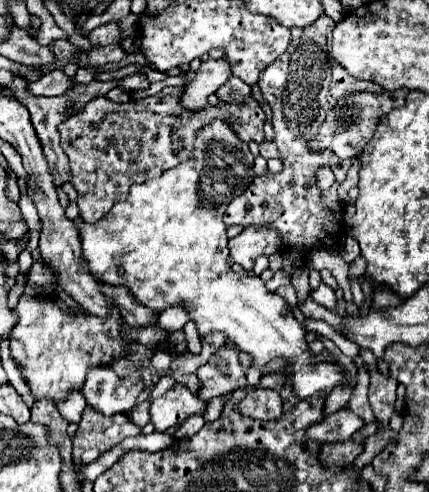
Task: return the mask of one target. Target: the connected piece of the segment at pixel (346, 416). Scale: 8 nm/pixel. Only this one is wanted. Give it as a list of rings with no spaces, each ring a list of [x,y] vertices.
[[[342,408],[324,418],[322,422],[312,424],[306,430],[306,436],[316,442],[344,442],[350,440],[350,436],[362,426],[364,422],[356,414],[352,414],[348,408]]]

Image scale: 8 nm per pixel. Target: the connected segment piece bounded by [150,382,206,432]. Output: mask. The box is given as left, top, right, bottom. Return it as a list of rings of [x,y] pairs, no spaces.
[[[174,384],[162,398],[154,400],[150,406],[150,416],[156,426],[156,432],[164,432],[170,426],[182,424],[192,414],[202,414],[206,402],[198,400],[186,384]]]

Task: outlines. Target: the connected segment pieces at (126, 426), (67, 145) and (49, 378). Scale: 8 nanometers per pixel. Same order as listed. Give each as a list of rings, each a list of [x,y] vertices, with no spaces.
[[[86,406],[74,436],[74,460],[90,464],[100,452],[106,452],[126,436],[138,436],[140,432],[142,428],[136,426],[128,414],[104,416],[92,406]]]
[[[164,88],[160,90],[158,94],[154,96],[148,96],[148,98],[142,98],[142,100],[134,100],[134,102],[124,102],[124,104],[118,104],[118,102],[112,102],[112,100],[106,100],[106,98],[94,98],[90,100],[76,116],[64,120],[58,130],[60,130],[60,138],[62,138],[62,148],[70,160],[70,184],[76,188],[78,192],[78,208],[80,208],[80,218],[84,222],[98,222],[100,218],[104,218],[112,206],[116,202],[122,202],[126,196],[128,196],[128,188],[132,184],[138,184],[138,182],[144,182],[144,180],[150,180],[150,178],[156,178],[160,176],[160,172],[172,168],[172,166],[178,166],[180,162],[184,162],[186,158],[190,158],[190,152],[192,152],[192,142],[194,142],[194,136],[196,132],[210,120],[214,118],[222,118],[226,122],[232,124],[232,128],[238,132],[238,136],[244,140],[244,142],[250,142],[250,140],[256,140],[256,142],[262,142],[264,140],[264,110],[260,108],[260,104],[254,100],[254,98],[248,98],[246,104],[218,104],[218,106],[206,106],[202,108],[200,112],[188,112],[184,108],[180,108],[178,104],[178,98],[180,98],[180,90],[182,88]]]
[[[42,258],[34,260],[26,292],[16,306],[20,318],[10,332],[12,358],[26,368],[26,382],[36,400],[44,396],[52,396],[56,402],[64,400],[72,388],[82,388],[92,364],[110,364],[114,358],[124,356],[128,344],[120,336],[120,314],[116,306],[108,306],[108,316],[94,316],[74,308],[62,310],[58,288],[56,272]]]

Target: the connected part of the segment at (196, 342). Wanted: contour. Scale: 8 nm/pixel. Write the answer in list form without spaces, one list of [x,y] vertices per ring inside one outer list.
[[[192,320],[189,321],[183,330],[187,341],[187,350],[192,354],[199,354],[202,349],[202,343],[195,323]]]

